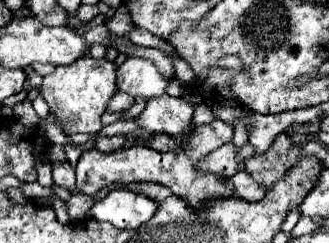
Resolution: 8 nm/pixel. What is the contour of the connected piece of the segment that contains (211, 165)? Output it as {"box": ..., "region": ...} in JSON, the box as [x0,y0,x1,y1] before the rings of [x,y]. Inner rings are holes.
{"box":[201,144,239,176],"region":[[[225,144],[221,148],[217,148],[213,154],[209,154],[203,162],[201,162],[203,170],[221,174],[221,176],[233,176],[239,172],[239,164],[237,164],[237,146],[235,144]]]}

